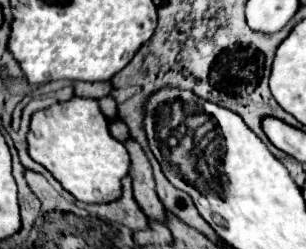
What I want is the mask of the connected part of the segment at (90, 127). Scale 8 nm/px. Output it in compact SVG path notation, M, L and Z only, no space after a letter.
M74 96L68 102L58 102L36 112L30 122L28 146L30 156L50 170L76 200L104 204L122 196L122 178L130 170L130 156L124 144L110 134L98 100Z

